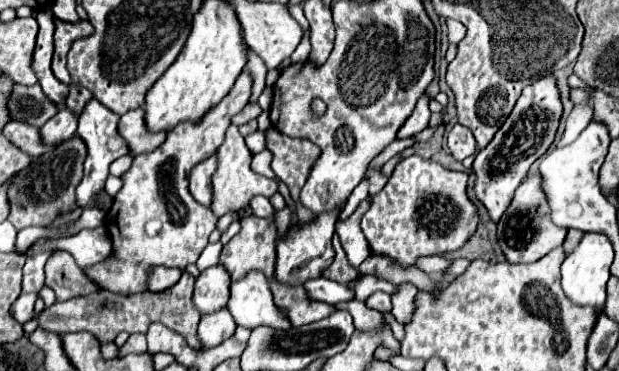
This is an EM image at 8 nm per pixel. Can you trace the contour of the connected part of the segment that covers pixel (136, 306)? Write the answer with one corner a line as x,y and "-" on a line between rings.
184,272
182,278
178,280
178,284
174,284
172,288
156,294
156,292
140,292
140,294
130,294
130,296
122,296
122,294
114,294
108,290
100,290
88,296
80,296
80,298
72,298
68,302
56,302
50,308
46,308
42,314
38,314
36,318
40,320
40,326
44,330
50,330
54,334
68,334
68,332
80,332
86,330
90,334
94,334
100,344
108,344
114,342
114,338
120,332
128,332
128,334
146,334
148,326
152,322
162,322
164,326
180,332
188,346
194,350
202,350
200,340
196,338
196,326
200,322
200,312
196,310
194,302
192,302
192,290
194,290
194,278

